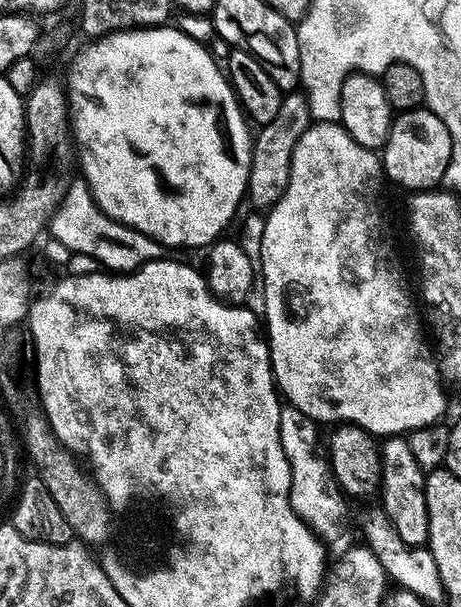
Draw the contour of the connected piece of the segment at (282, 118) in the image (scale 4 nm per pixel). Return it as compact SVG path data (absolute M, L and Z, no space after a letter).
M301 91L285 93L280 102L280 110L272 122L261 125L254 136L252 162L248 174L248 200L255 209L269 210L274 207L288 186L288 178L292 174L292 150L296 150L296 142L300 142L300 134L311 126L310 102Z

